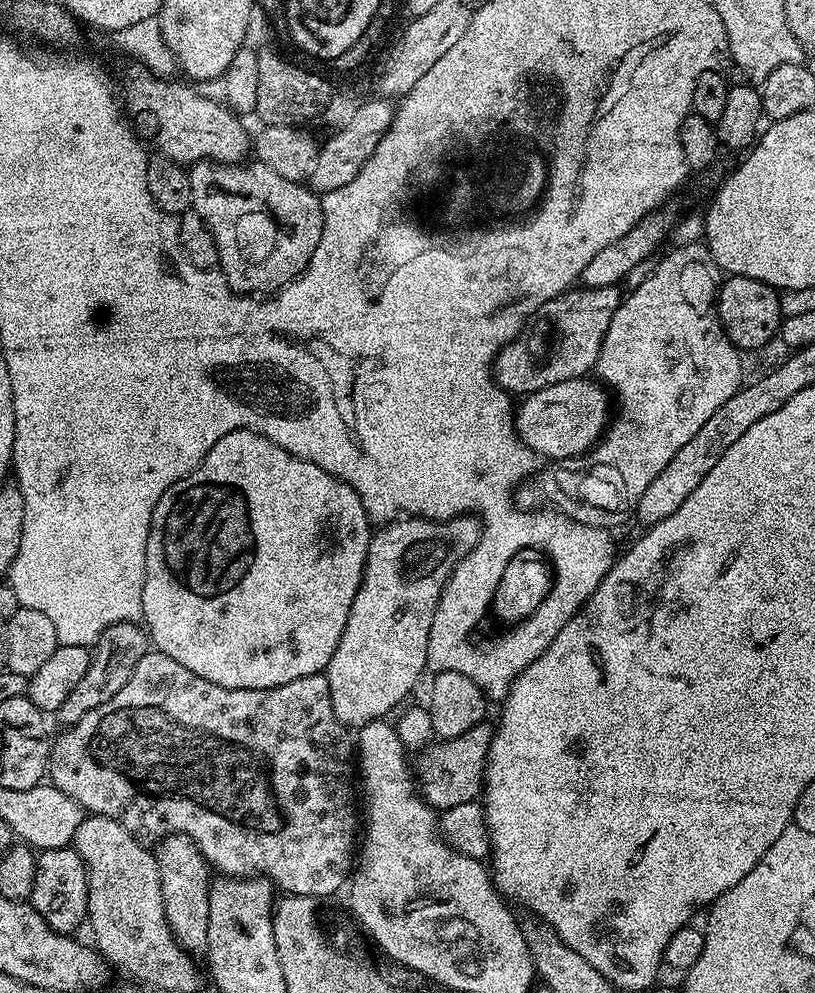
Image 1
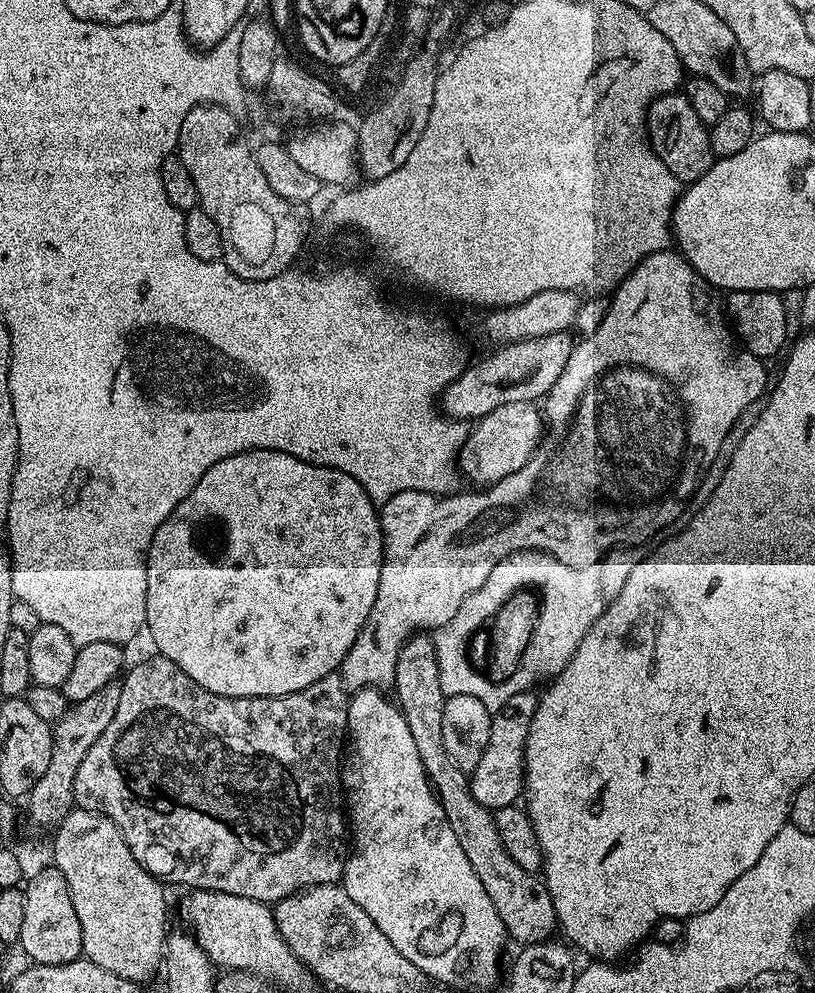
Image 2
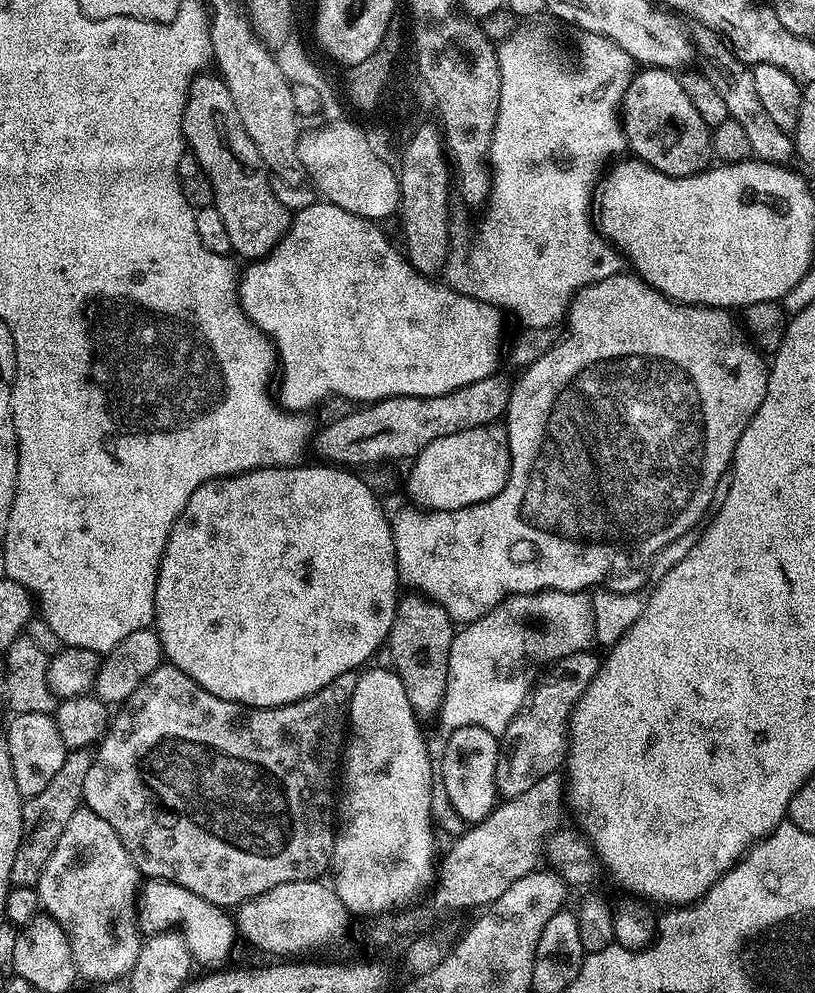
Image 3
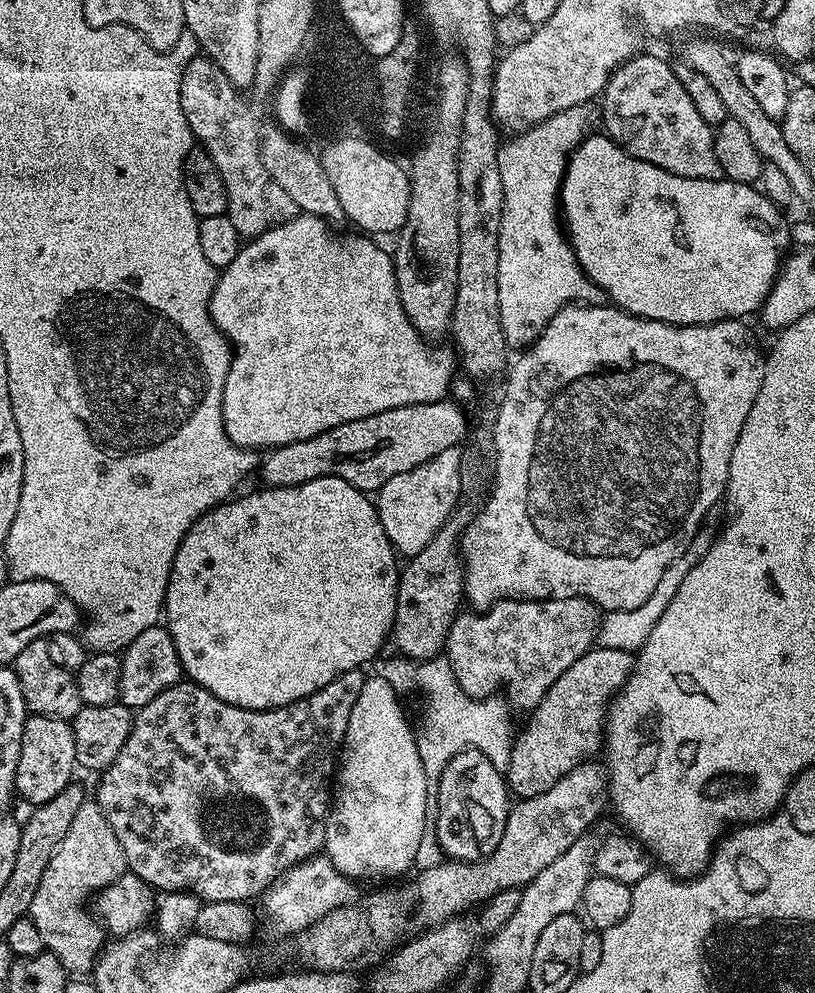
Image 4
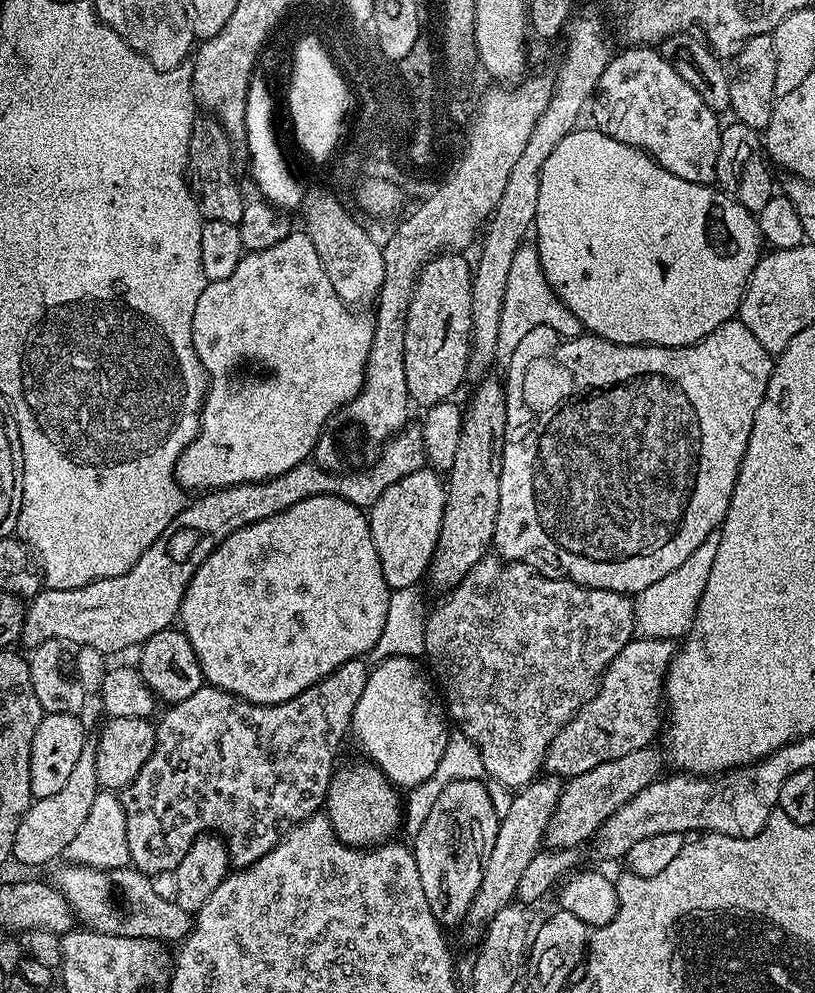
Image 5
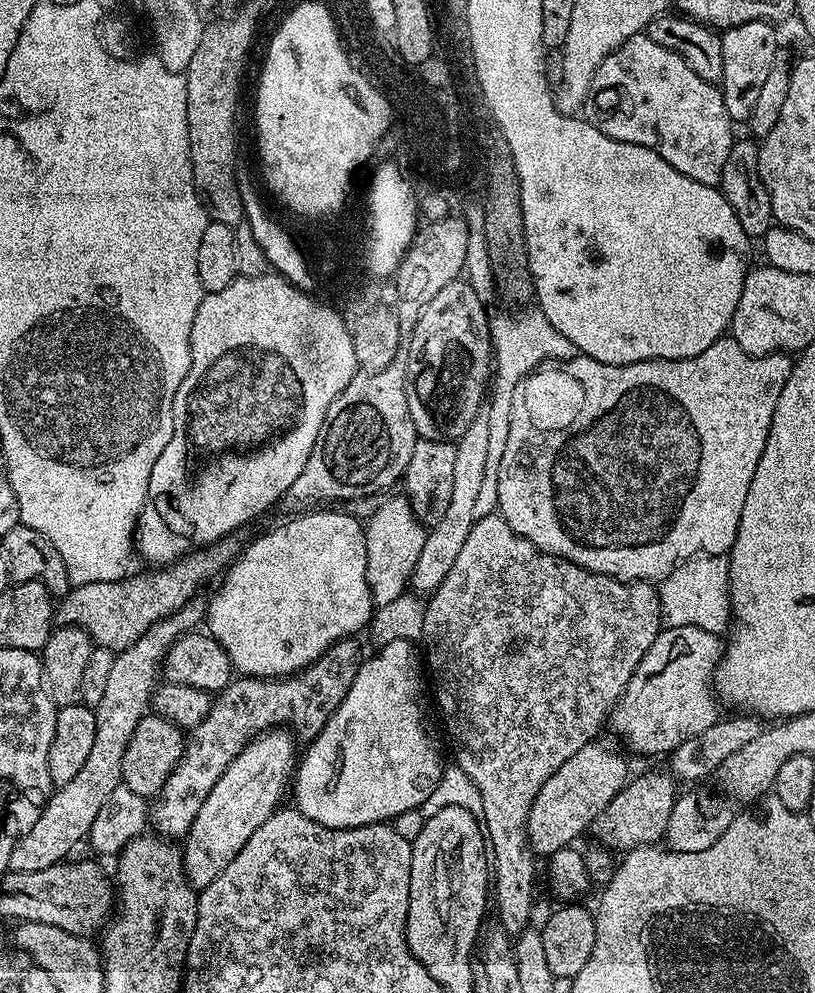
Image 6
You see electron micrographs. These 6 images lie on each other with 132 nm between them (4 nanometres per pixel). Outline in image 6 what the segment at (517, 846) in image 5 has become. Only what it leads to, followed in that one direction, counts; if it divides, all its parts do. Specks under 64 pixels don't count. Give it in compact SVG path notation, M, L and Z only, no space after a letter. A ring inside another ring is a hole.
M604 739L592 740L582 746L578 754L566 758L566 762L562 762L562 766L558 766L558 770L554 770L538 790L528 815L528 843L537 857L548 858L556 850L575 845L575 840L591 829L594 818L614 802L616 795L628 783L630 771L624 761L625 753L615 739Z

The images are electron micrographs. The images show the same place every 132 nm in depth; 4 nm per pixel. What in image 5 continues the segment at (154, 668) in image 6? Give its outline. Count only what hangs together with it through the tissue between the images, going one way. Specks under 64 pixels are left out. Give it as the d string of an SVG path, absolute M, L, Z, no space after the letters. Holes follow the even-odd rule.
M86 742L82 746L82 754L78 762L71 768L62 790L58 794L50 794L50 798L33 800L27 812L18 822L18 830L14 834L11 859L25 864L28 868L36 868L39 864L48 864L51 860L63 857L68 851L70 842L78 834L82 822L86 822L90 814L90 806L94 806L94 798L101 791L96 769L96 745Z

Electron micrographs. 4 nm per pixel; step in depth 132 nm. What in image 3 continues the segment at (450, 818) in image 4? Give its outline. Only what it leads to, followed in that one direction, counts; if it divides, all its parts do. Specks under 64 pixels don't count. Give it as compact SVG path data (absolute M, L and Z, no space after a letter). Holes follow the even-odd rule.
M462 726L447 733L444 757L440 760L440 780L452 808L465 820L465 825L481 824L498 803L496 767L500 753L500 741L490 730L482 726Z

